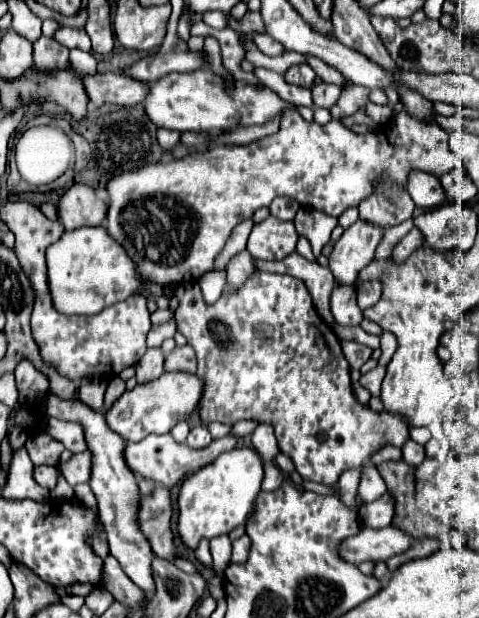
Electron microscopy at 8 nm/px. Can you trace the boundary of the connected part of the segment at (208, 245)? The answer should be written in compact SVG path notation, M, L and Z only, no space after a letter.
M289 108L281 114L279 130L275 134L247 146L211 146L207 150L191 152L181 160L171 160L171 164L147 164L135 172L111 178L107 184L111 196L107 230L127 248L143 278L161 286L195 282L213 268L213 260L231 236L231 230L243 220L251 218L255 210L263 206L267 208L273 198L289 196L301 206L313 206L315 210L339 218L347 208L359 206L361 200L375 194L375 182L393 182L405 188L409 172L425 172L425 150L433 152L427 156L427 172L433 176L443 176L461 162L459 156L449 148L447 130L435 122L421 122L407 112L397 112L393 116L393 132L381 128L357 134L341 120L331 120L329 124L321 126L317 122L305 122L295 108Z

